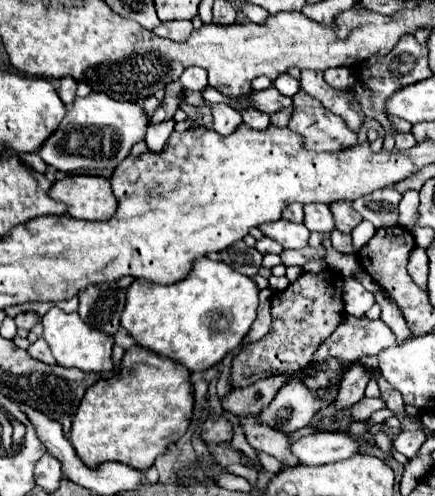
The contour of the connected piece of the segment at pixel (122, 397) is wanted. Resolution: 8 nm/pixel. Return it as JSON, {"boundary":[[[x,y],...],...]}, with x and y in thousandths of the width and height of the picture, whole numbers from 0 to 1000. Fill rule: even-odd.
{"boundary":[[[326,698],[294,702],[280,726],[285,726],[280,750],[271,758],[225,766],[193,794],[193,802],[179,819],[179,831],[166,847],[161,891],[166,891],[179,923],[198,940],[225,940],[234,931],[267,927],[267,931],[294,935],[303,944],[336,948],[354,935],[359,919],[377,915],[382,903],[391,895],[409,891],[432,867],[432,855],[441,843],[441,819],[446,819],[437,746],[409,730],[368,722],[363,714],[354,714]]]}

